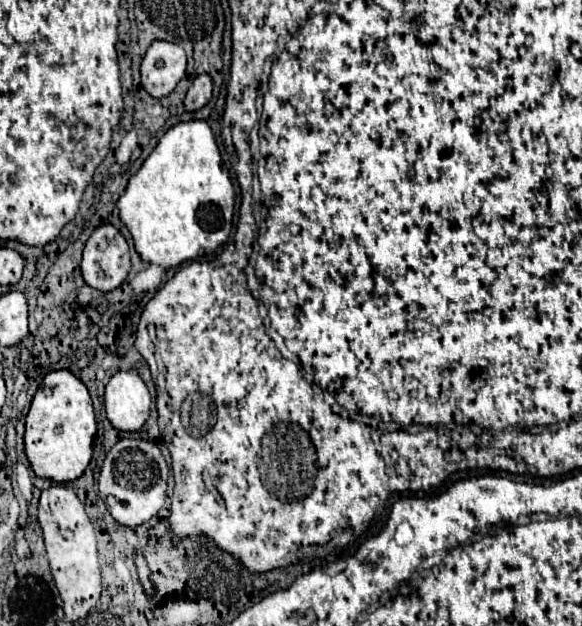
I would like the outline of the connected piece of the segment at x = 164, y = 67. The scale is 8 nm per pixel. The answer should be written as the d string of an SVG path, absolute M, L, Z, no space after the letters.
M154 41L142 59L142 87L152 97L166 97L186 75L186 53L176 43Z

